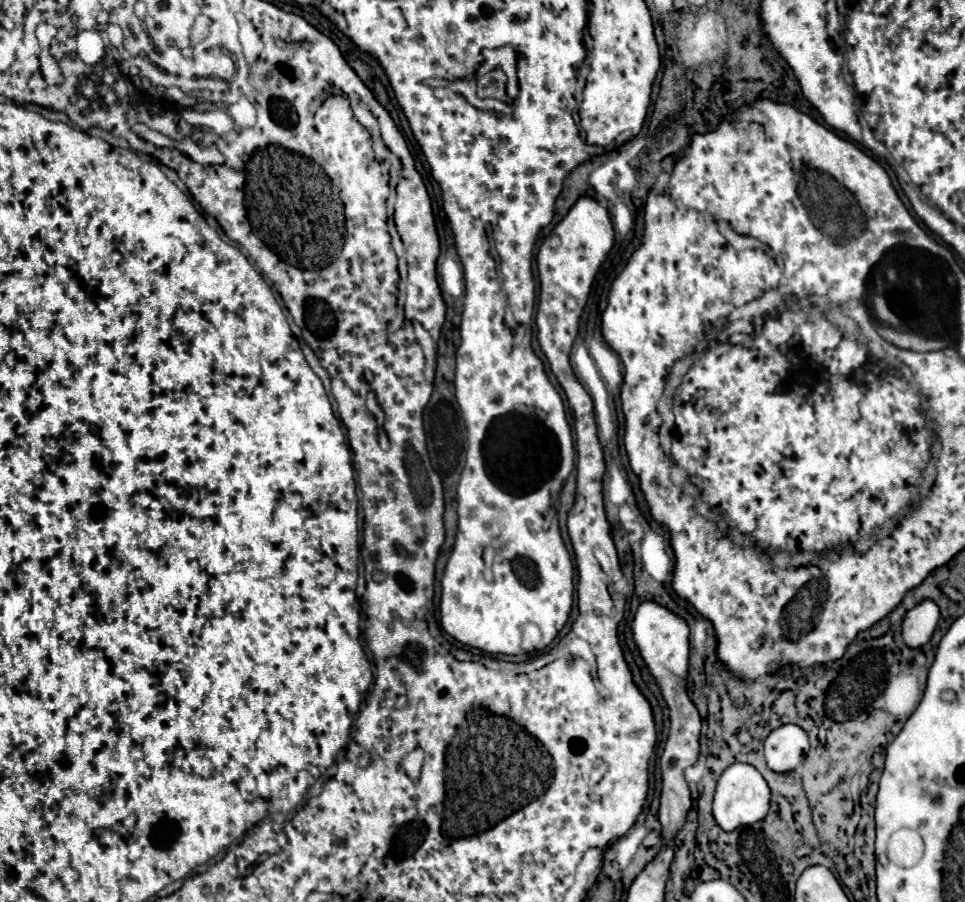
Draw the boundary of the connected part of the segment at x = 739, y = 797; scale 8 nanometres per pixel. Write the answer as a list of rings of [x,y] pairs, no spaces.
[[[732,764],[718,778],[712,814],[714,814],[716,824],[722,830],[730,832],[730,830],[736,830],[738,826],[748,826],[748,824],[762,820],[768,814],[768,806],[770,806],[770,788],[768,788],[766,780],[762,778],[762,774],[754,766]]]

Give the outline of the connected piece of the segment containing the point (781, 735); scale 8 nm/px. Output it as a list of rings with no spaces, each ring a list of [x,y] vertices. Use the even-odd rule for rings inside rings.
[[[784,724],[766,738],[764,756],[774,772],[792,772],[802,764],[808,748],[808,734],[796,724]]]

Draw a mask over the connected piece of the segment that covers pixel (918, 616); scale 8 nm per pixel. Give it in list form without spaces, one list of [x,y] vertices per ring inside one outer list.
[[[932,600],[920,602],[908,610],[902,622],[902,638],[908,648],[922,648],[934,634],[940,620],[940,610]]]

